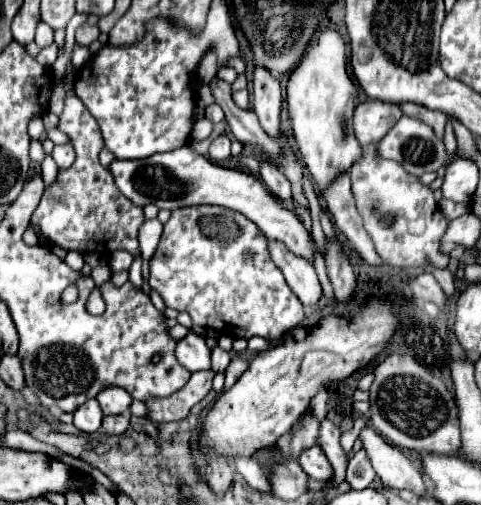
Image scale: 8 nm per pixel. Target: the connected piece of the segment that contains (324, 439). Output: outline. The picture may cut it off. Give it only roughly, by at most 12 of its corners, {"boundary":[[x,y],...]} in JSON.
{"boundary":[[321,420],[319,446],[333,464],[335,484],[345,480],[349,456],[339,428]]}

